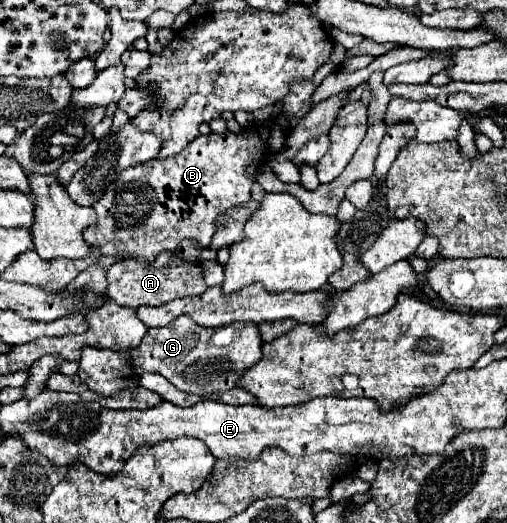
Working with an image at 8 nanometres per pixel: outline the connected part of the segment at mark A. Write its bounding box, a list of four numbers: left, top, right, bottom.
[106,253,208,309]

